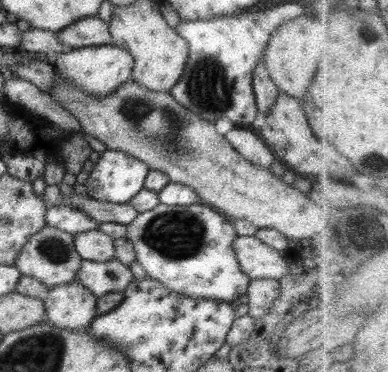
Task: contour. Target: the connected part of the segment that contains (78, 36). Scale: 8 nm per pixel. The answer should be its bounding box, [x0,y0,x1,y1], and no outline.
[56,16,112,49]

